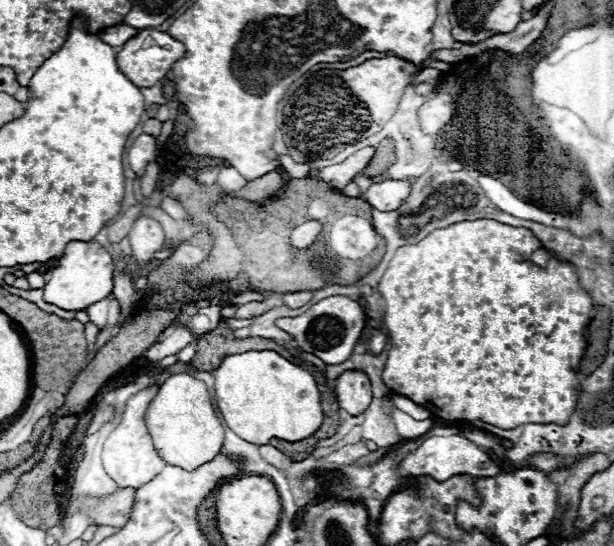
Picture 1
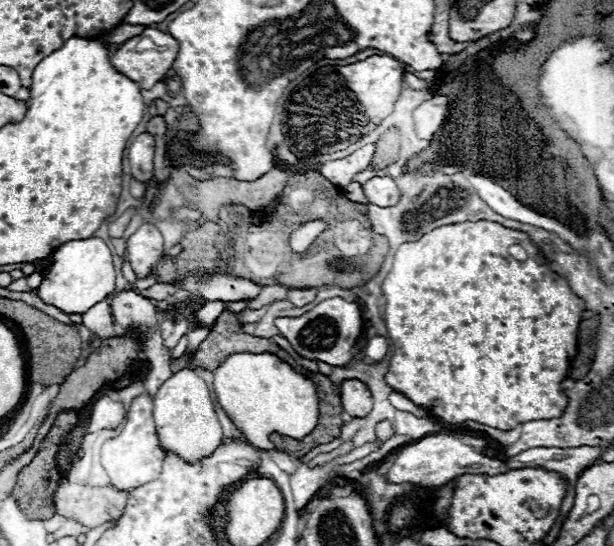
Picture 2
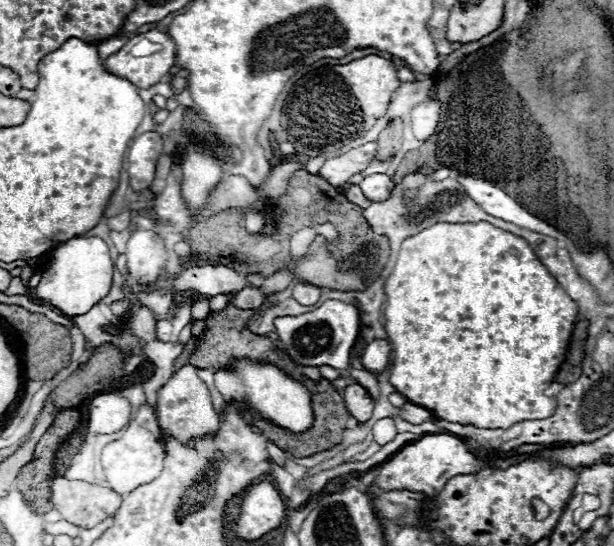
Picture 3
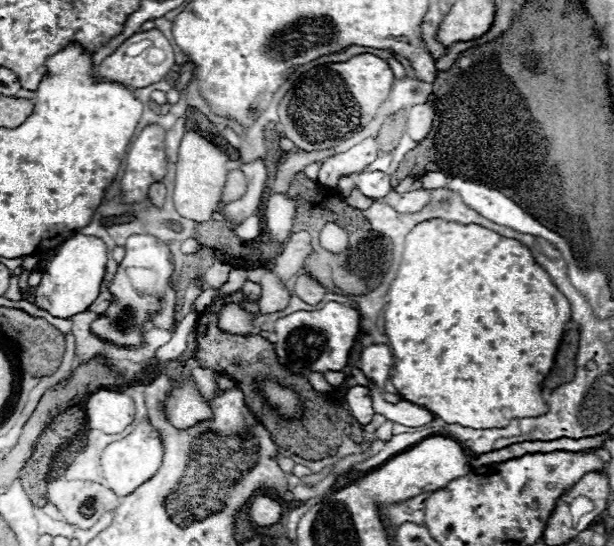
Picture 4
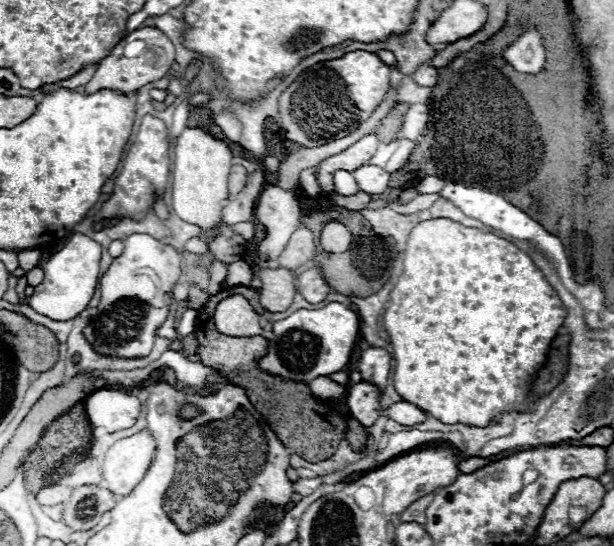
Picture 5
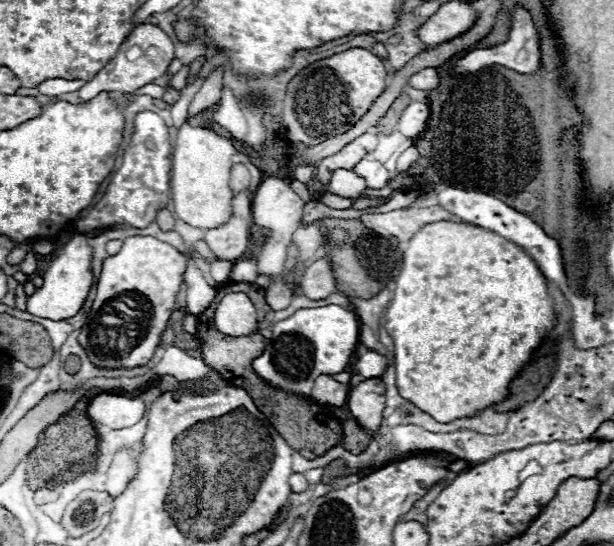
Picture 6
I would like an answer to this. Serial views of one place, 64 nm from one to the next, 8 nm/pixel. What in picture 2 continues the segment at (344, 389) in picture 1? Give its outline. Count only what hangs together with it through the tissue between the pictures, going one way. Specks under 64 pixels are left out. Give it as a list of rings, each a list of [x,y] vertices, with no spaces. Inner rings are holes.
[[[346,380],[340,386],[340,398],[344,410],[354,418],[364,418],[372,410],[372,394],[360,380]]]

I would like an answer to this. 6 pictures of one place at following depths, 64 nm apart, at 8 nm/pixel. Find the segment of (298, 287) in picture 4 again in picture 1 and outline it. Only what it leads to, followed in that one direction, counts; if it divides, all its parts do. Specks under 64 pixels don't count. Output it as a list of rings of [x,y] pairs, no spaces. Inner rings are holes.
[[[306,290],[306,292],[286,292],[284,294],[284,304],[288,304],[290,308],[300,308],[306,302],[310,302],[310,298],[312,298],[310,290]]]

